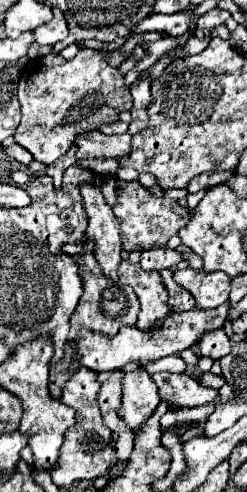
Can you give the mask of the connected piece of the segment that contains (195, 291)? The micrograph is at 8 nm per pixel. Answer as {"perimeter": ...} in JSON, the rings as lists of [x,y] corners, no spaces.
{"perimeter":[[[189,267],[175,271],[173,279],[195,297],[199,309],[219,307],[229,299],[231,279],[225,273],[207,273],[203,269],[195,271]]]}

